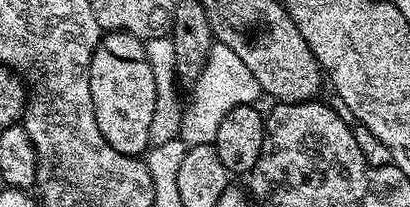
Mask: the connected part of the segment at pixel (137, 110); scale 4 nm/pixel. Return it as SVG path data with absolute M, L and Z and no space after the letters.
M121 32L103 33L98 42L96 52L90 65L90 87L92 88L92 108L96 112L96 124L100 124L100 132L116 152L145 155L150 149L149 133L151 131L152 112L156 107L155 77L152 76L151 65L145 52L146 43L141 38Z

